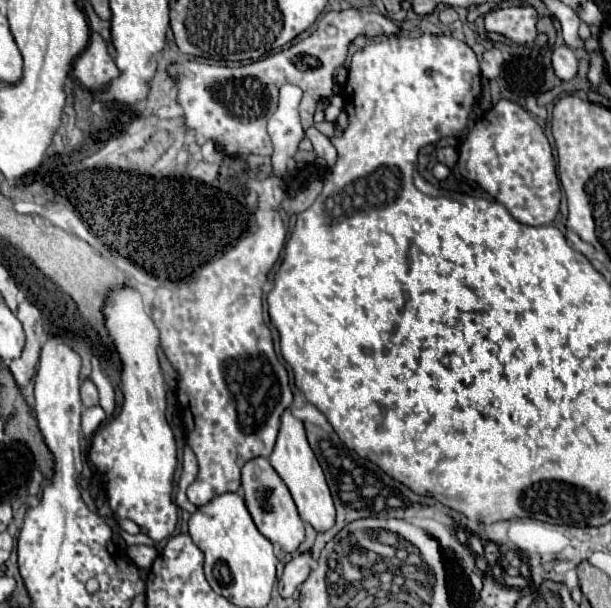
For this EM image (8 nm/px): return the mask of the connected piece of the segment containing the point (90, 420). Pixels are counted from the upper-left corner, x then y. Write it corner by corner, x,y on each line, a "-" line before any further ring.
102,407
84,409
84,413
82,413
82,433
84,433
84,437
92,439
92,435
98,431
98,427
102,425
104,419
106,419
106,413
102,411

